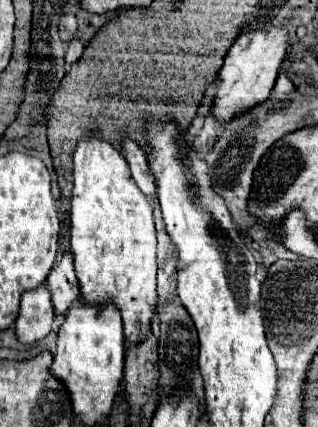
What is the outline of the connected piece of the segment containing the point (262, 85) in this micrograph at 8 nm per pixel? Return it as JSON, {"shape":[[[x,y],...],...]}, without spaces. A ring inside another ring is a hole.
{"shape":[[[286,25],[272,27],[268,31],[264,29],[264,31],[242,31],[240,33],[240,37],[230,47],[230,51],[224,59],[224,65],[220,69],[222,83],[216,89],[214,107],[212,107],[216,119],[230,121],[240,111],[250,109],[270,97],[270,93],[274,89],[274,81],[280,73],[282,61],[290,47],[288,39],[290,39],[290,33],[288,33]]]}

